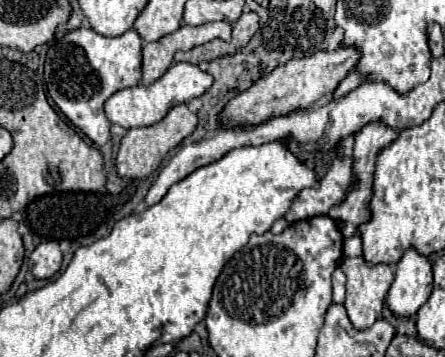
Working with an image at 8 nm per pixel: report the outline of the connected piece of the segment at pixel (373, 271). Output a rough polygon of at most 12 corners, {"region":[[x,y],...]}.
{"region":[[343,258],[347,316],[367,330],[381,316],[393,270]]}

